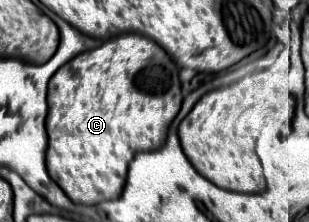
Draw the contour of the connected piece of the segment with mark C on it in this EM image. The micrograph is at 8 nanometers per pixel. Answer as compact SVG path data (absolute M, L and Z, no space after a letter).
M124 33L96 49L84 51L62 65L48 83L48 149L46 149L46 169L52 181L74 201L82 205L96 205L106 199L116 199L134 159L134 153L156 151L162 147L168 135L168 127L172 119L178 115L182 105L178 65L156 45L156 41L136 35Z

